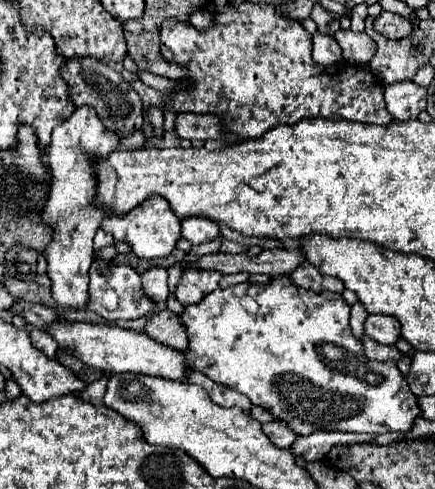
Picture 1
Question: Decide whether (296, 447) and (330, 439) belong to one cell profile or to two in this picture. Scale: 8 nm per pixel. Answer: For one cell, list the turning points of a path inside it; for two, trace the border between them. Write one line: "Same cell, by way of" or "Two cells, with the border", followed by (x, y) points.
Same cell, by way of (313, 440)

